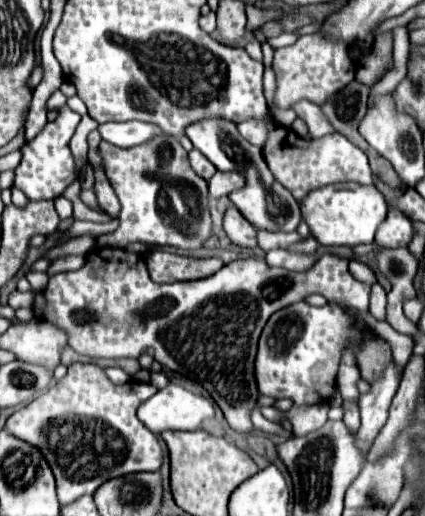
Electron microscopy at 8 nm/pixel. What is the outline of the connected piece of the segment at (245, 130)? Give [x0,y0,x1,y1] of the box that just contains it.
[238,120,266,148]

